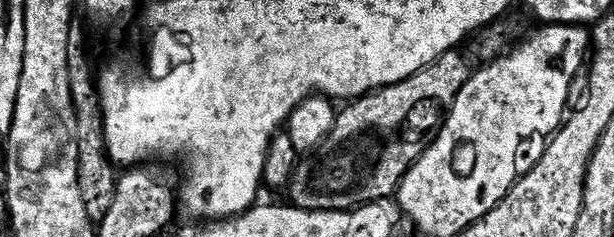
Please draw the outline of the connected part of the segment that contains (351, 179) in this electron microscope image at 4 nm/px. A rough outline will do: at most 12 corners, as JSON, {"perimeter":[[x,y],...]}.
{"perimeter":[[462,51],[349,102],[288,186],[299,209],[393,198],[470,81]]}

